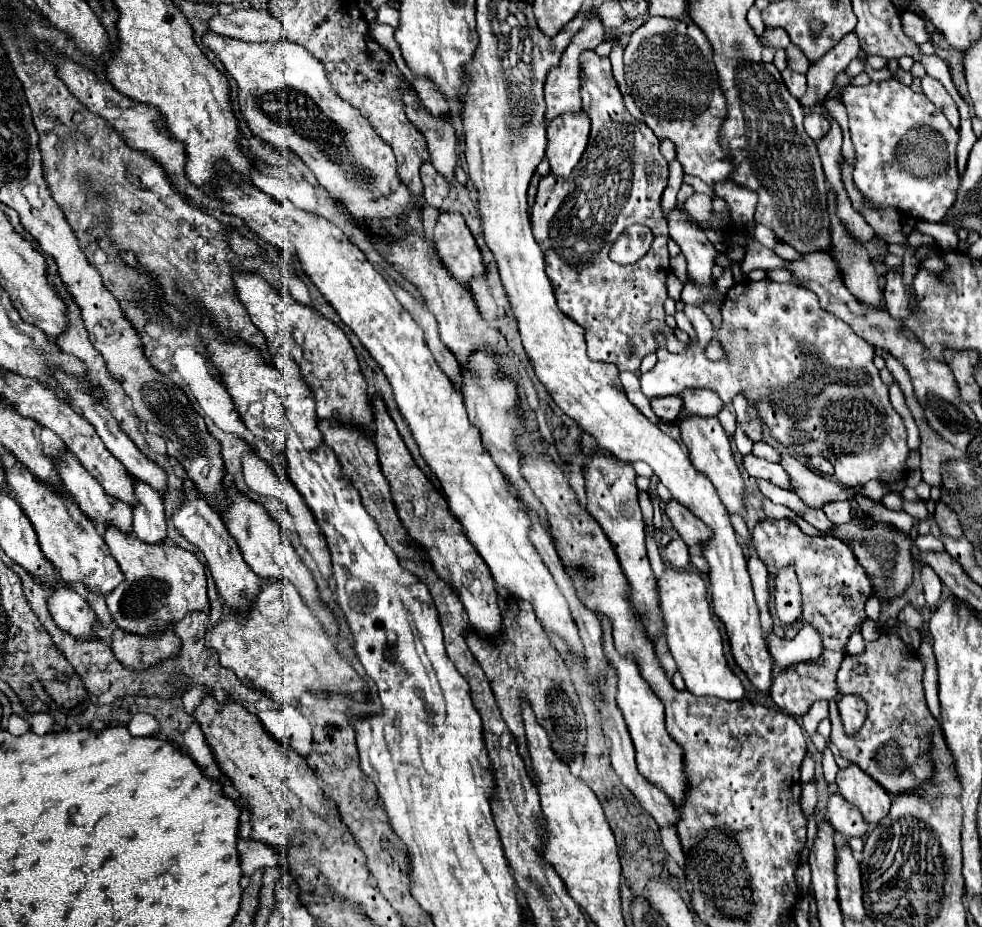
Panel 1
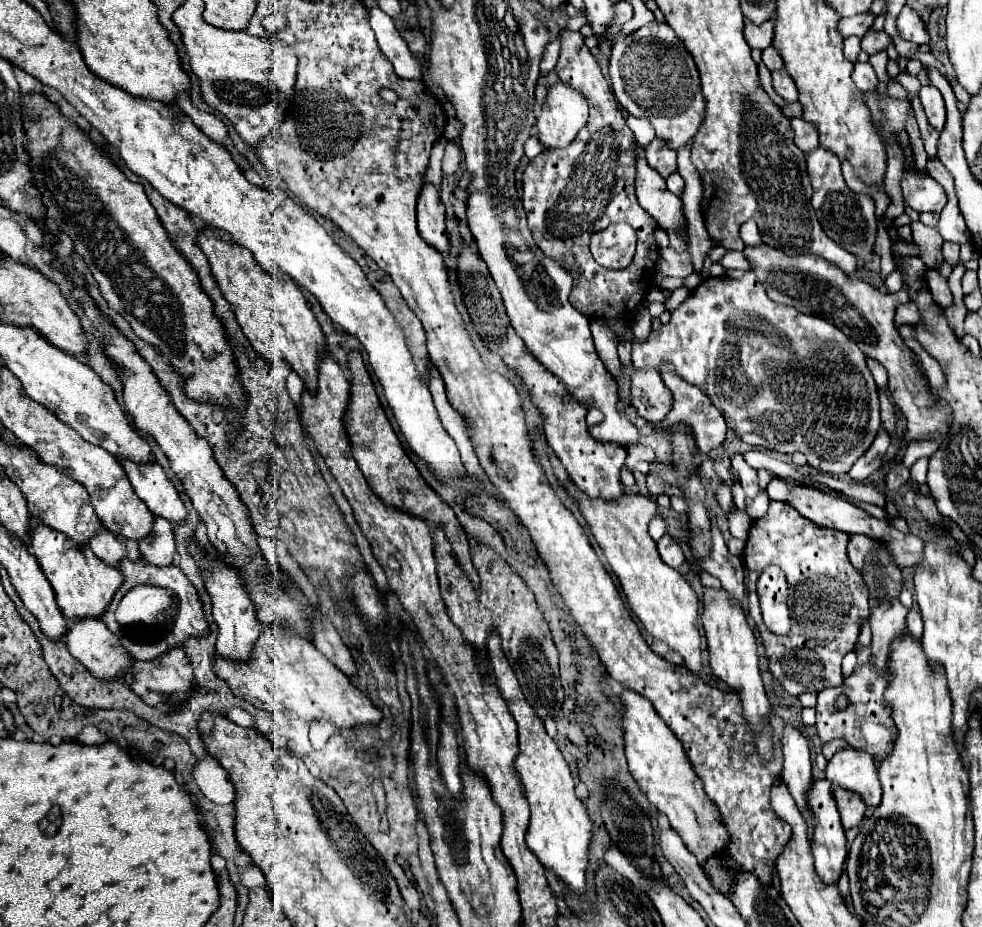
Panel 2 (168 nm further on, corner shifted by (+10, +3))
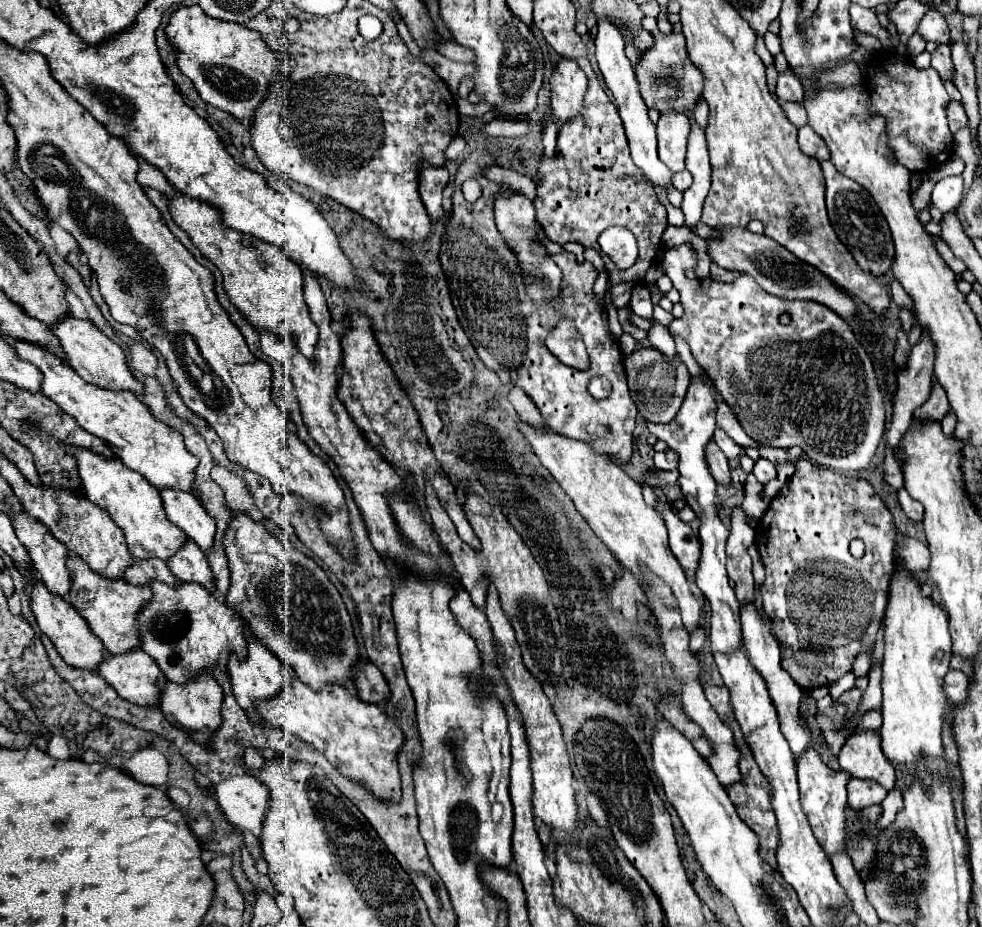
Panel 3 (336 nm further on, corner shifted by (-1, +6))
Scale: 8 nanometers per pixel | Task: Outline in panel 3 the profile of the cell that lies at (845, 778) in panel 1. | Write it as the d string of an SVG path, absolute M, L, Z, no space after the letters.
M861 731L851 735L845 745L841 747L839 753L839 765L843 771L847 771L851 777L855 779L869 779L869 781L877 781L879 785L883 785L887 791L891 791L895 787L895 769L891 767L891 763L887 763L881 747L879 747L879 733L877 731Z

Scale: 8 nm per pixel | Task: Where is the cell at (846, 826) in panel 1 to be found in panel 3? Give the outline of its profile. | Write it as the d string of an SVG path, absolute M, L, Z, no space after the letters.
M849 779L847 791L849 791L849 807L853 811L859 811L869 805L877 805L885 799L883 787L879 787L879 783L875 783L875 781Z

